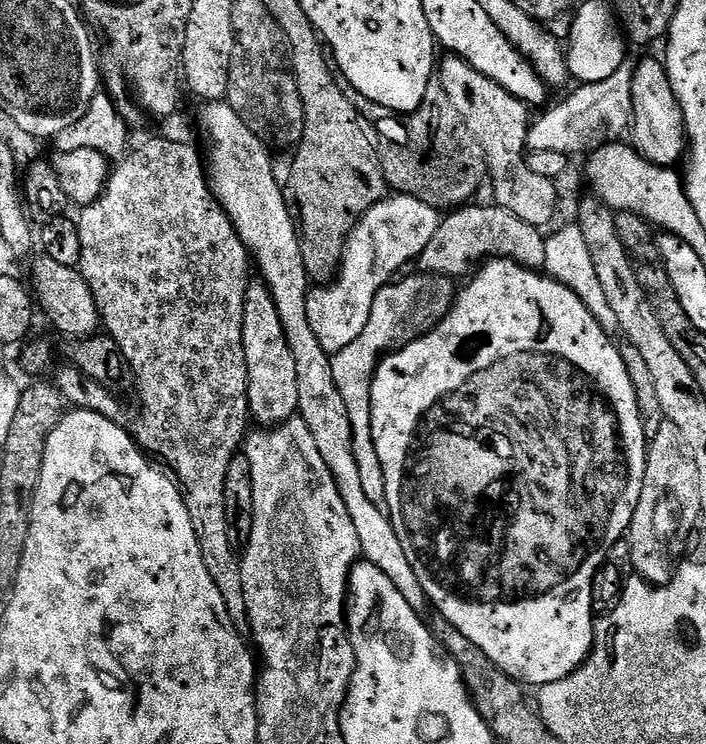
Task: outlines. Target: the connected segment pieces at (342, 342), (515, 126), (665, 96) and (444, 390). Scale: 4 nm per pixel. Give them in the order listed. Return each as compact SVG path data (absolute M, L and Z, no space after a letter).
M388 194L377 204L366 209L364 215L353 223L348 234L348 246L344 249L344 256L340 260L334 279L323 286L313 287L306 298L306 314L310 318L310 327L314 329L314 335L318 337L318 342L322 342L322 350L329 354L346 350L346 346L350 346L350 342L354 342L354 338L358 338L358 334L366 330L374 298L385 286L393 283L397 274L405 271L403 268L411 260L412 263L419 261L422 250L426 250L430 238L434 238L434 230L438 230L441 219L441 209L431 208L426 202L418 202L418 198Z
M445 55L438 64L438 79L442 90L450 94L454 110L462 114L470 134L474 134L474 138L478 138L478 146L482 146L488 160L490 188L492 184L496 191L495 203L514 214L514 218L522 218L522 222L535 228L547 229L547 224L556 216L557 185L528 169L529 105L502 90L502 86L490 82L490 78L478 74L478 70L474 70L474 66L467 64L461 56Z
M663 59L644 60L632 70L632 123L631 143L635 149L658 167L676 166L686 152L686 133L682 106L672 89Z
M499 258L489 259L479 265L476 277L465 286L464 289L457 291L454 296L452 309L445 314L443 320L431 328L429 332L419 336L417 340L411 340L385 355L381 359L380 365L376 368L376 373L372 379L372 389L370 390L370 418L372 419L372 433L374 434L374 446L378 450L378 462L382 462L382 474L386 474L386 498L384 504L388 518L394 526L394 534L398 534L398 542L402 542L402 551L405 552L410 566L414 566L414 574L418 574L418 582L422 582L427 603L436 607L435 611L447 618L451 624L490 662L494 662L498 667L510 677L511 680L519 682L521 685L536 684L543 686L550 682L558 682L566 678L576 668L580 667L588 658L588 653L592 651L592 638L594 635L594 613L592 610L592 583L597 572L605 567L608 551L619 540L625 539L630 522L634 518L634 510L638 506L638 498L642 498L642 482L646 474L646 462L648 461L649 437L644 434L644 419L638 410L638 398L634 390L634 382L630 382L630 374L626 374L626 362L622 362L622 354L619 347L614 343L613 337L605 332L604 327L586 310L582 298L574 294L565 284L560 284L547 274L539 271L524 268L520 264L515 264L512 260L501 260Z

